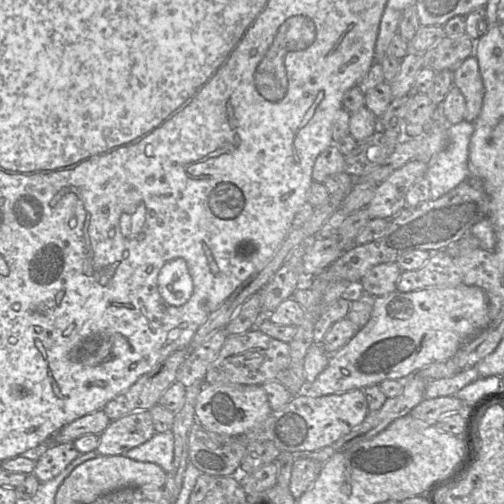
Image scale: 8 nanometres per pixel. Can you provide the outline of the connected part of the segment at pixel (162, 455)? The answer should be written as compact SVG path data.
M173 432L155 433L149 441L129 450L123 456L140 462L155 463L169 473L174 460Z

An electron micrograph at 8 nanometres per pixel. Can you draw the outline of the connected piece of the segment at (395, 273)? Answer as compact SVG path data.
M396 262L379 264L361 279L357 288L372 297L390 294L396 291L401 272Z

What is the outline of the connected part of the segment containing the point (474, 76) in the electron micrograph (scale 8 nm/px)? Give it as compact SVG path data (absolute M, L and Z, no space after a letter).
M475 56L467 58L454 69L453 86L460 89L466 100L464 120L474 123L481 112L485 92Z

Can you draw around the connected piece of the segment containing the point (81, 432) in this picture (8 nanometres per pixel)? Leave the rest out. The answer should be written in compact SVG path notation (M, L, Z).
M103 409L85 415L58 430L50 438L51 445L73 443L74 440L88 434L100 435L110 422Z

